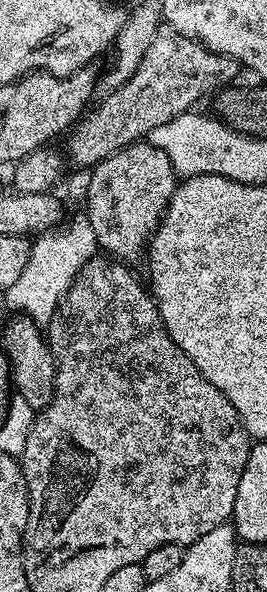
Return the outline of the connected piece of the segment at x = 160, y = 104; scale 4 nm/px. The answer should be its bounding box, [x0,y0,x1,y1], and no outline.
[67,24,239,170]

